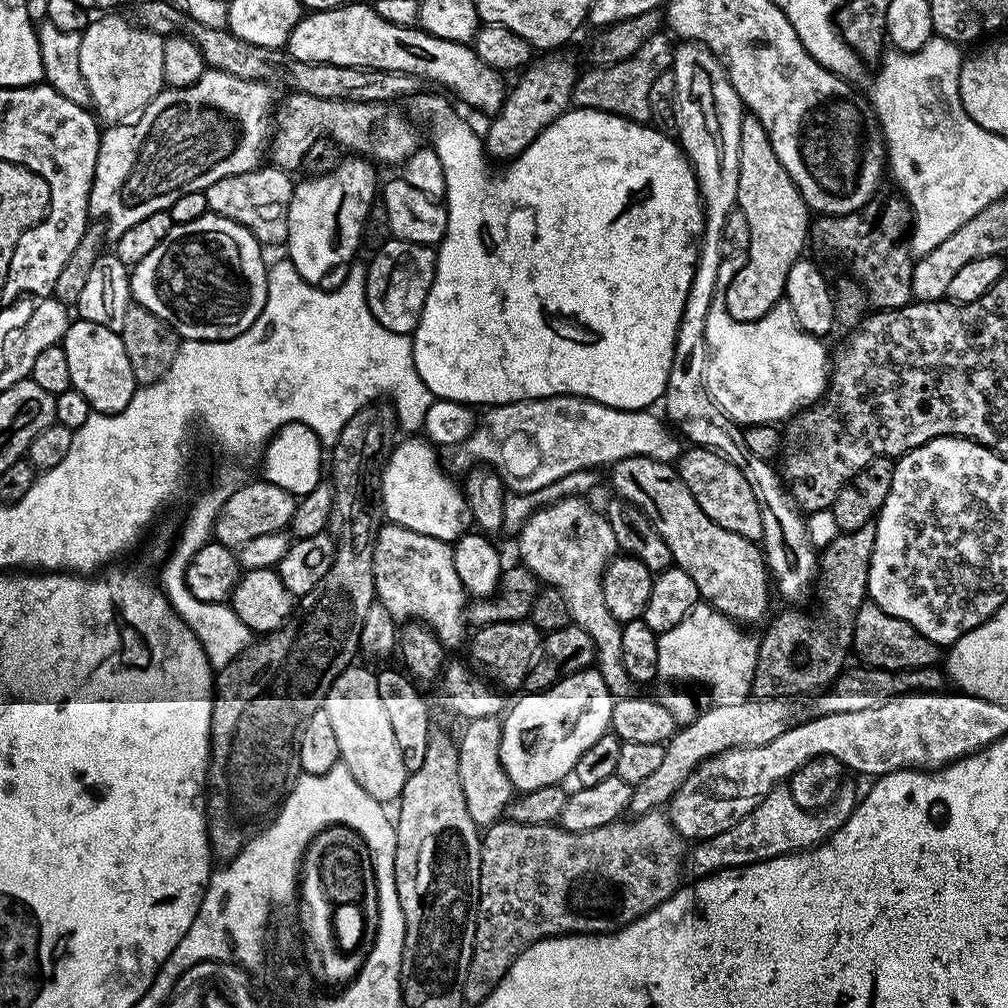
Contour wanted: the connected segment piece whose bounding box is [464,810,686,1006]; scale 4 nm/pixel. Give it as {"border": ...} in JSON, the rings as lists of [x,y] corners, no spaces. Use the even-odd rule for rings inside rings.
{"border":[[[663,811],[647,812],[641,816],[632,816],[623,822],[598,826],[598,830],[586,830],[585,832],[571,832],[556,824],[529,824],[514,823],[510,819],[499,819],[495,824],[487,825],[480,841],[480,897],[476,907],[476,937],[472,947],[470,966],[466,970],[466,982],[464,983],[464,1003],[468,1006],[479,1006],[487,996],[494,991],[496,983],[506,975],[508,968],[520,957],[521,952],[531,944],[539,940],[549,940],[551,936],[594,936],[617,932],[635,920],[640,920],[650,910],[657,908],[666,898],[670,898],[681,887],[680,868],[686,864],[686,844],[677,836],[674,826],[668,821]]]}

